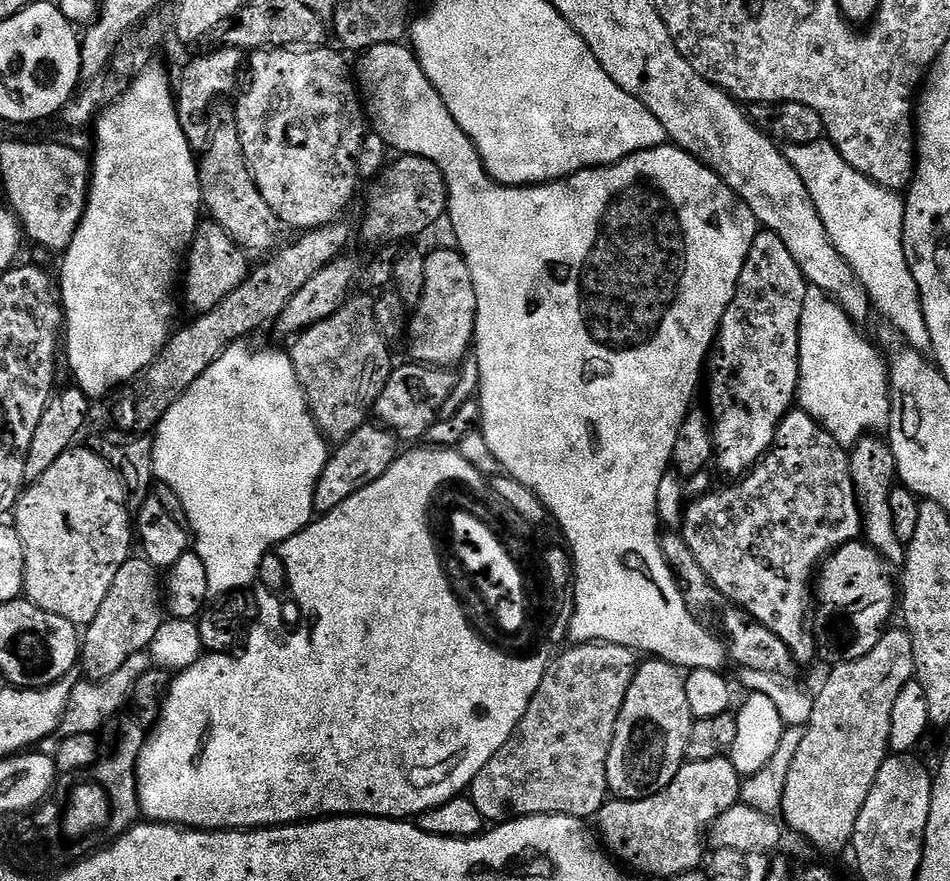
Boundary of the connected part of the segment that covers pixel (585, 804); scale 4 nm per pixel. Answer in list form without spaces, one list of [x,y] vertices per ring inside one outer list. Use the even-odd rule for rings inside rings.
[[[603,642],[571,647],[549,663],[514,734],[510,734],[506,746],[502,746],[502,750],[498,750],[498,754],[494,754],[494,758],[490,758],[490,762],[486,762],[472,780],[470,799],[474,806],[478,806],[478,814],[482,814],[486,822],[515,820],[517,816],[589,818],[599,810],[600,796],[609,795],[606,761],[614,742],[616,719],[636,673],[638,656],[631,648]]]

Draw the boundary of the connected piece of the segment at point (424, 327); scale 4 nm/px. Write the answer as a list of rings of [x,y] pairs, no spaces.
[[[455,247],[449,248],[436,248],[431,253],[430,251],[425,255],[424,261],[426,262],[426,286],[422,289],[422,302],[418,302],[418,306],[411,313],[406,329],[406,345],[412,351],[411,359],[421,364],[427,364],[433,368],[446,368],[451,369],[452,364],[456,364],[464,355],[469,355],[470,349],[473,347],[476,339],[476,307],[478,306],[478,298],[474,294],[474,278],[470,278],[470,266],[466,266],[466,258]]]

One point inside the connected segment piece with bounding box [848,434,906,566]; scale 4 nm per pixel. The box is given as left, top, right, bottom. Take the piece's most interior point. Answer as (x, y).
(872, 466)

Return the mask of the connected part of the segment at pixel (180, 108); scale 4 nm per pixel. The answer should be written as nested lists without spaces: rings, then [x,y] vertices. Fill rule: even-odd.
[[[216,46],[211,50],[213,52],[204,52],[201,56],[194,57],[185,66],[184,73],[180,76],[180,84],[178,80],[178,87],[174,92],[176,113],[178,122],[182,126],[182,134],[186,134],[186,142],[190,142],[190,146],[194,150],[203,150],[208,145],[208,139],[212,137],[213,129],[213,125],[208,124],[208,111],[211,110],[215,100],[220,100],[223,96],[228,95],[231,97],[237,91],[236,79],[239,76],[241,79],[242,69],[246,64],[246,56],[241,49]]]

